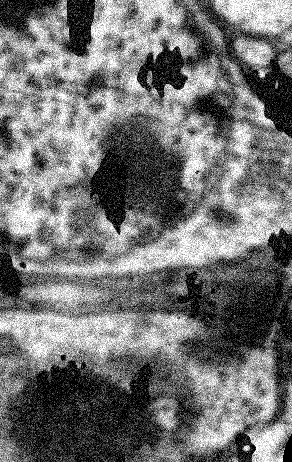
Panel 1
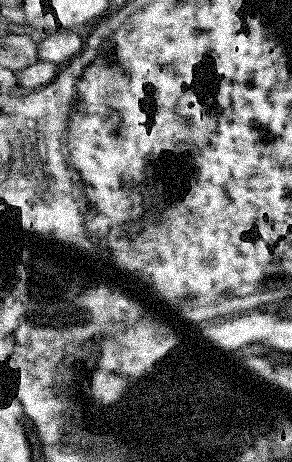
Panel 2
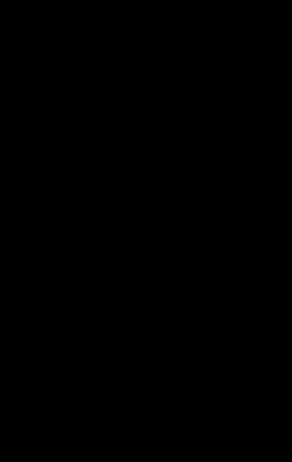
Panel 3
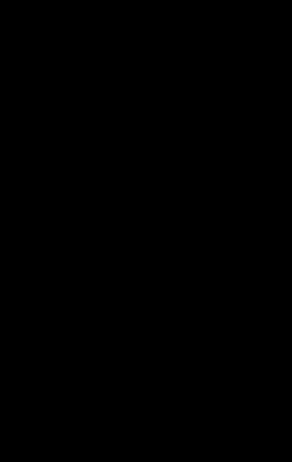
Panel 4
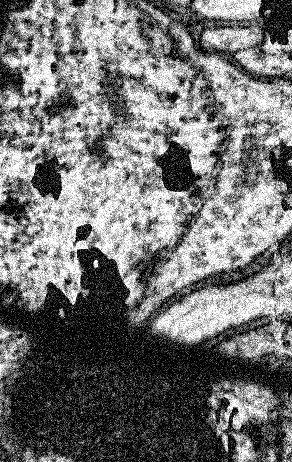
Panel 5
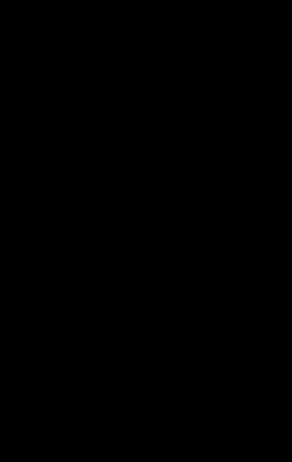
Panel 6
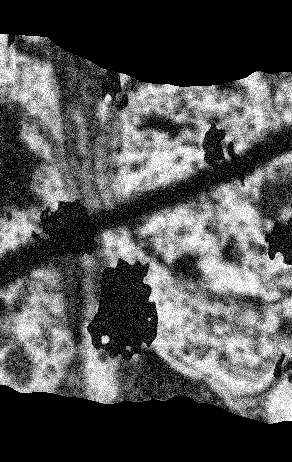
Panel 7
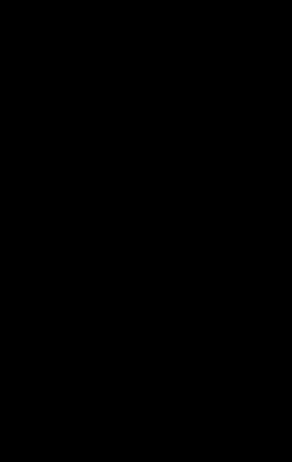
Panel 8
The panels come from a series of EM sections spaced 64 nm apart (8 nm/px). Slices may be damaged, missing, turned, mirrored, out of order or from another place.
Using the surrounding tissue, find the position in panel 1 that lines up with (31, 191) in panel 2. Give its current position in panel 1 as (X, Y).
(259, 198)

